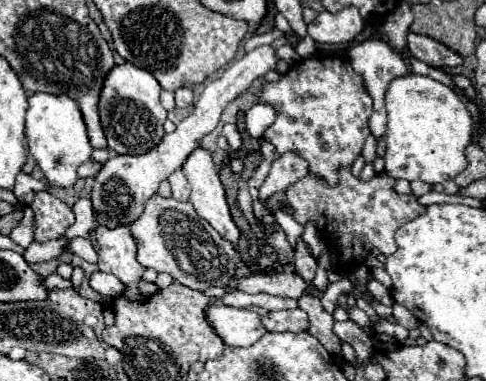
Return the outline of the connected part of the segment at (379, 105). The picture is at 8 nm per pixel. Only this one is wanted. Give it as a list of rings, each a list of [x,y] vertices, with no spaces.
[[[376,35],[376,37],[370,37],[366,41],[362,41],[360,45],[352,47],[348,51],[348,57],[350,57],[350,63],[354,67],[356,73],[360,73],[366,81],[366,87],[368,87],[368,93],[370,97],[374,99],[374,113],[368,121],[370,125],[370,133],[380,139],[384,133],[386,133],[386,109],[384,109],[384,91],[388,87],[388,83],[394,79],[394,77],[400,77],[400,75],[406,75],[408,73],[408,67],[402,59],[402,55],[382,37],[382,35]]]

